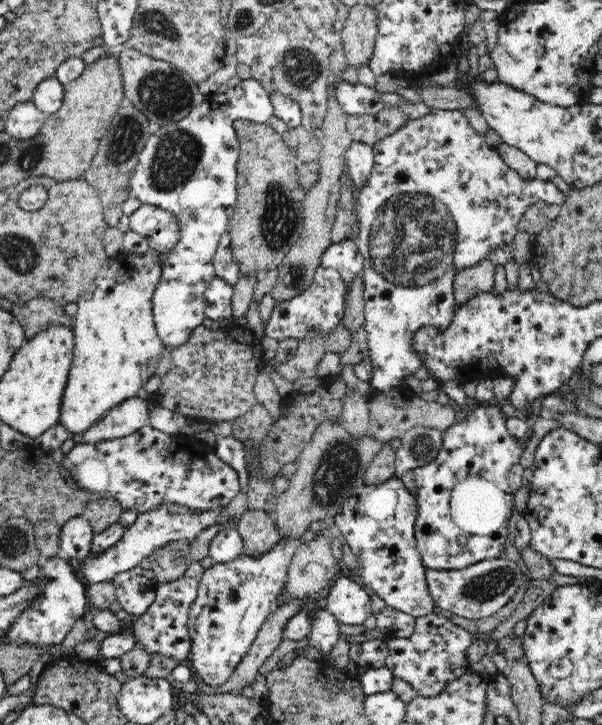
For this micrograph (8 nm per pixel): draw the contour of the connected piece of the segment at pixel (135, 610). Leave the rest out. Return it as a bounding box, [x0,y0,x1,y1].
[112,565,159,619]

